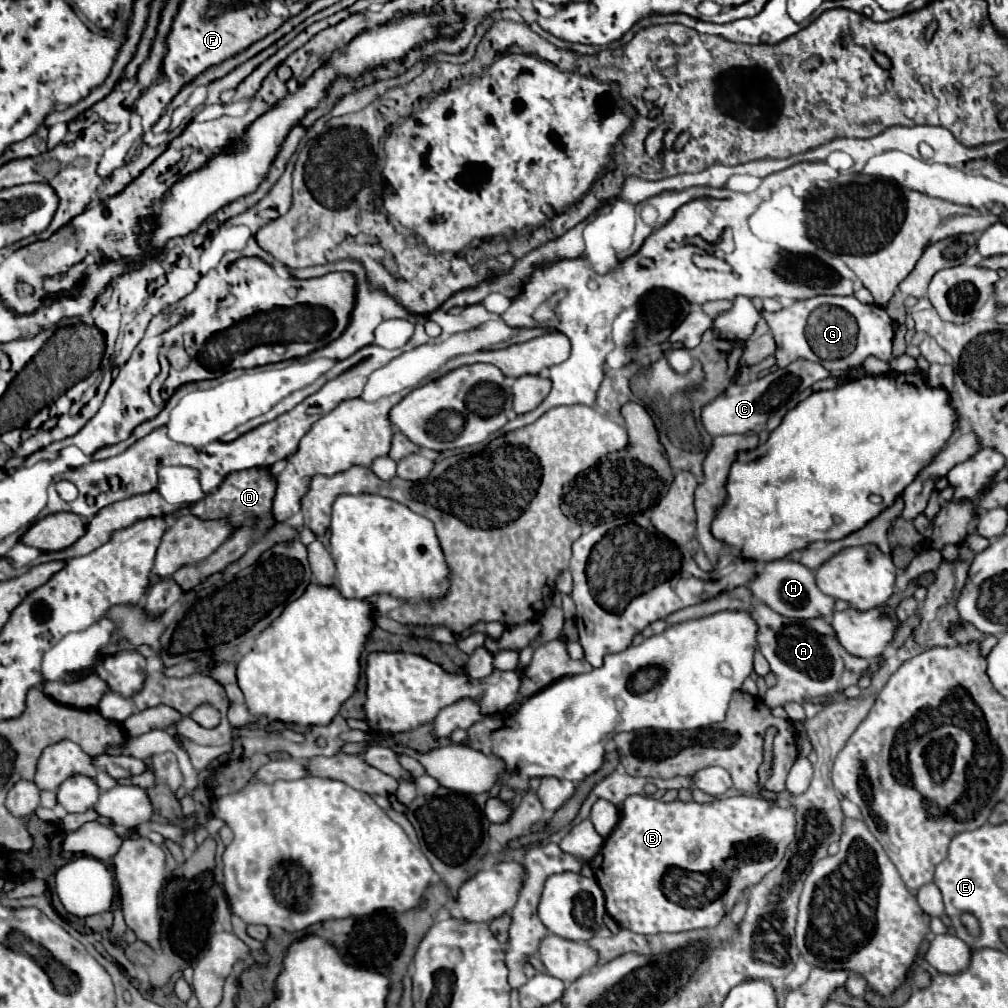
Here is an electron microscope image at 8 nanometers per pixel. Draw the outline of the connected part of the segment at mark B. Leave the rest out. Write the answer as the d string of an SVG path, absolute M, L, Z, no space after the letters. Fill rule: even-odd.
M629 796L623 802L615 830L605 840L601 852L589 862L599 886L605 892L607 912L621 928L637 934L685 932L697 928L715 928L731 912L741 892L757 884L771 872L795 838L795 808L779 806L757 796L717 798L707 804L699 802L661 802L649 796ZM669 868L669 884L663 882Z

